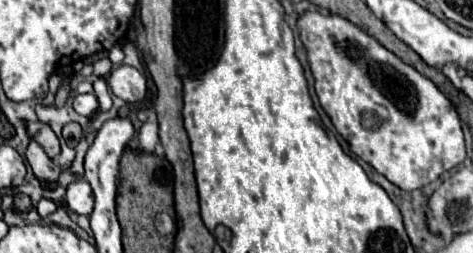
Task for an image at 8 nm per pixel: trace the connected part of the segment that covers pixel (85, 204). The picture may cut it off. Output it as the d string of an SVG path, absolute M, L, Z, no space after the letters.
M77 180L69 184L67 196L65 196L67 208L75 214L85 214L89 216L93 212L93 190L85 180Z

